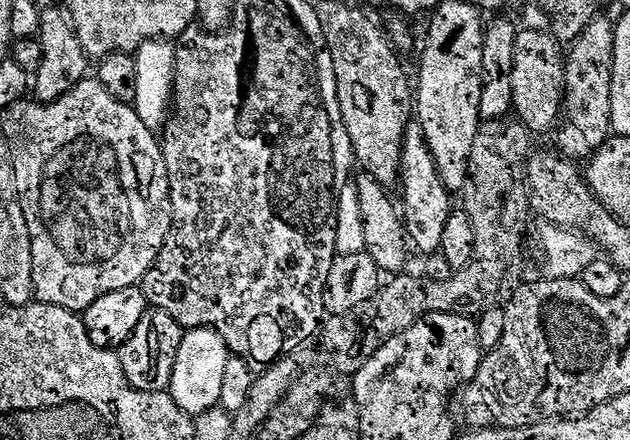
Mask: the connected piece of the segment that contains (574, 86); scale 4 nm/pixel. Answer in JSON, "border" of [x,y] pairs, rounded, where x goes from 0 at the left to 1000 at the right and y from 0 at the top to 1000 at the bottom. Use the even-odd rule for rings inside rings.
{"border":[[[954,41],[937,50],[930,68],[905,102],[895,141],[895,293],[883,309],[887,352],[908,368],[941,357],[971,300],[968,264],[968,186],[975,168],[973,48]],[[902,264],[902,275],[900,273]]]}

